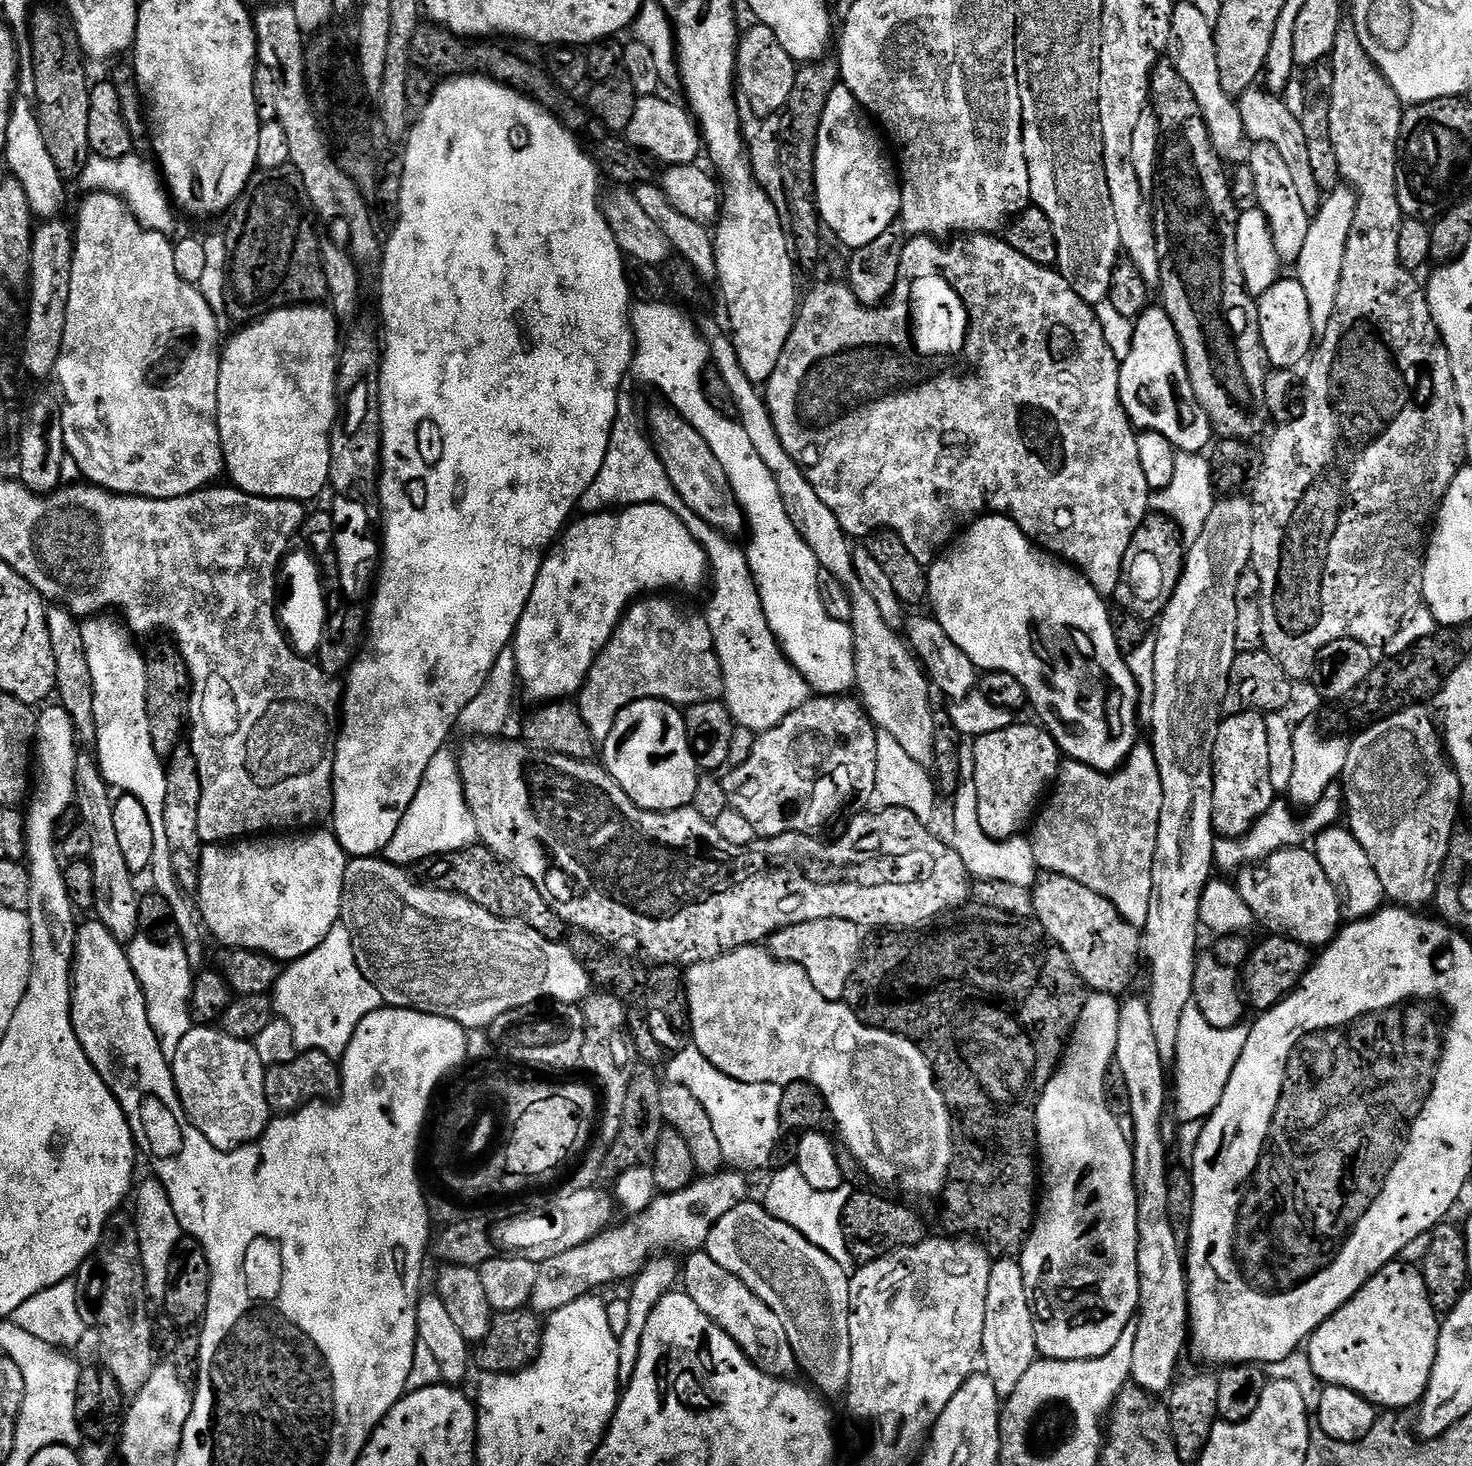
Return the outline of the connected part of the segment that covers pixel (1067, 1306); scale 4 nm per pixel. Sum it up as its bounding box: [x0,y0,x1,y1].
[1018,992,1139,1360]

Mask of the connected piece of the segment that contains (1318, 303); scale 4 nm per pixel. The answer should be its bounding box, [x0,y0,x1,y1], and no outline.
[1296,184,1357,339]

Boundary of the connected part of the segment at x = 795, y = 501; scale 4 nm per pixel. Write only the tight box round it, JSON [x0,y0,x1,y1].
[698,319,936,769]

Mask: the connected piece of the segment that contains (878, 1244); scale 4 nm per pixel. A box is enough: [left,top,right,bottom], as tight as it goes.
[842,1191,926,1264]

